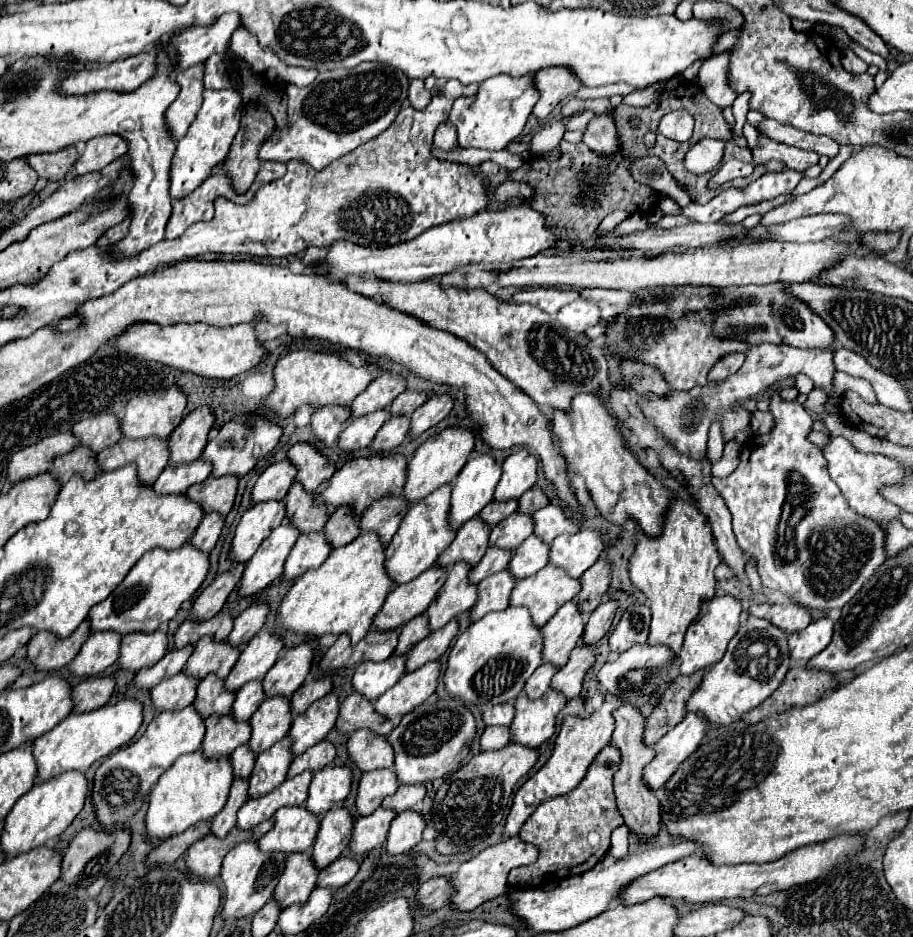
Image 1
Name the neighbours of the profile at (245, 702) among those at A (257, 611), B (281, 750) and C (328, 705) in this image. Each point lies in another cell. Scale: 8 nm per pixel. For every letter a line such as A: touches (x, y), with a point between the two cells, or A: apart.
A: apart
B: apart
C: apart

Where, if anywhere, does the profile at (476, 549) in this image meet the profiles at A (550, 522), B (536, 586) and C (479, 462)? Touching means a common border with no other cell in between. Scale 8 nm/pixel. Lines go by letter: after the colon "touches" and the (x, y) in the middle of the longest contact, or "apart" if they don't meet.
A: apart
B: apart
C: touches (467, 520)

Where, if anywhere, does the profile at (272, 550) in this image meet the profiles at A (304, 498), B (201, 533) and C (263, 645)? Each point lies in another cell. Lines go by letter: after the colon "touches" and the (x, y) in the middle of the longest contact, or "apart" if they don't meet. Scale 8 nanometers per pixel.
A: touches (294, 526)
B: apart
C: apart

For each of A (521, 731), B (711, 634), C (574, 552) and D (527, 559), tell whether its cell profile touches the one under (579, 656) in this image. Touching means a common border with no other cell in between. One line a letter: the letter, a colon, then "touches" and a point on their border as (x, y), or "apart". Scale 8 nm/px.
A: touches (560, 692)
B: apart
C: apart
D: apart

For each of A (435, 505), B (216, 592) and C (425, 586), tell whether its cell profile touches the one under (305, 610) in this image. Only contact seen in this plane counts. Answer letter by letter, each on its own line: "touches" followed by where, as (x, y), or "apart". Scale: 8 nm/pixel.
A: touches (386, 567)
B: apart
C: touches (381, 607)

